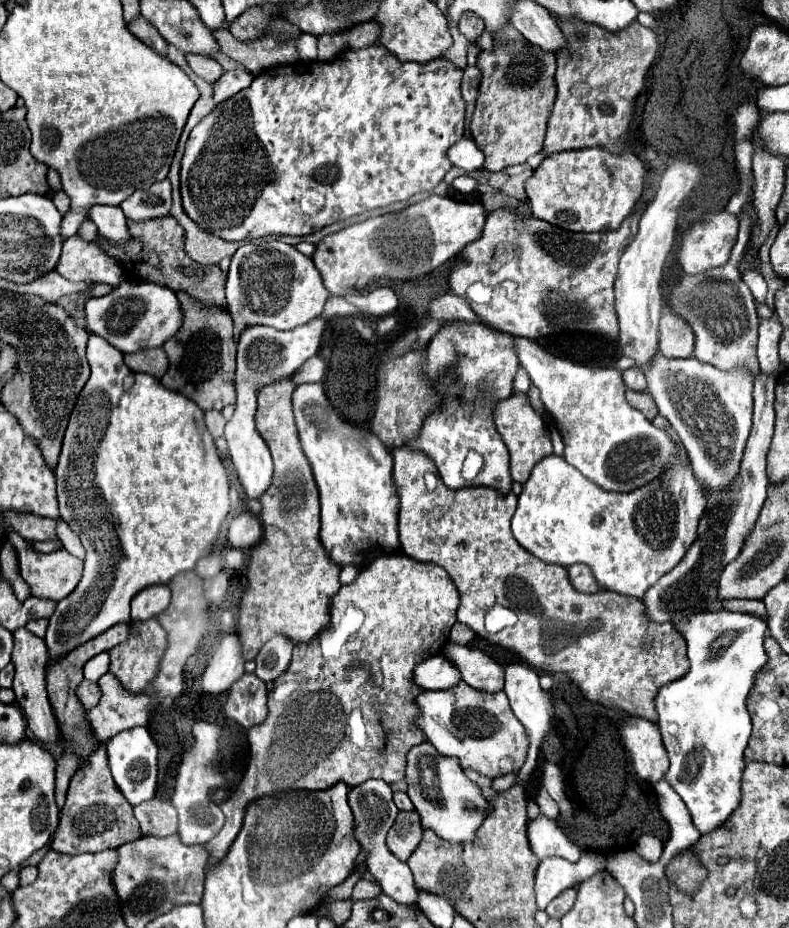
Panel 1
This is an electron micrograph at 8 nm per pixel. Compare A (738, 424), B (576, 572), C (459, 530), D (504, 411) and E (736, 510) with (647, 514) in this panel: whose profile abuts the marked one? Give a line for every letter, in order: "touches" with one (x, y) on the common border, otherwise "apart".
A: touches (691, 468)
B: touches (591, 572)
C: touches (523, 546)
D: touches (534, 466)
E: touches (685, 553)

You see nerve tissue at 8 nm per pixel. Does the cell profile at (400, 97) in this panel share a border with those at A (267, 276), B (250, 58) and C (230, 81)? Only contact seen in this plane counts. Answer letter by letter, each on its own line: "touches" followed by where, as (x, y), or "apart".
A: touches (253, 240)
B: touches (276, 66)
C: touches (237, 92)

